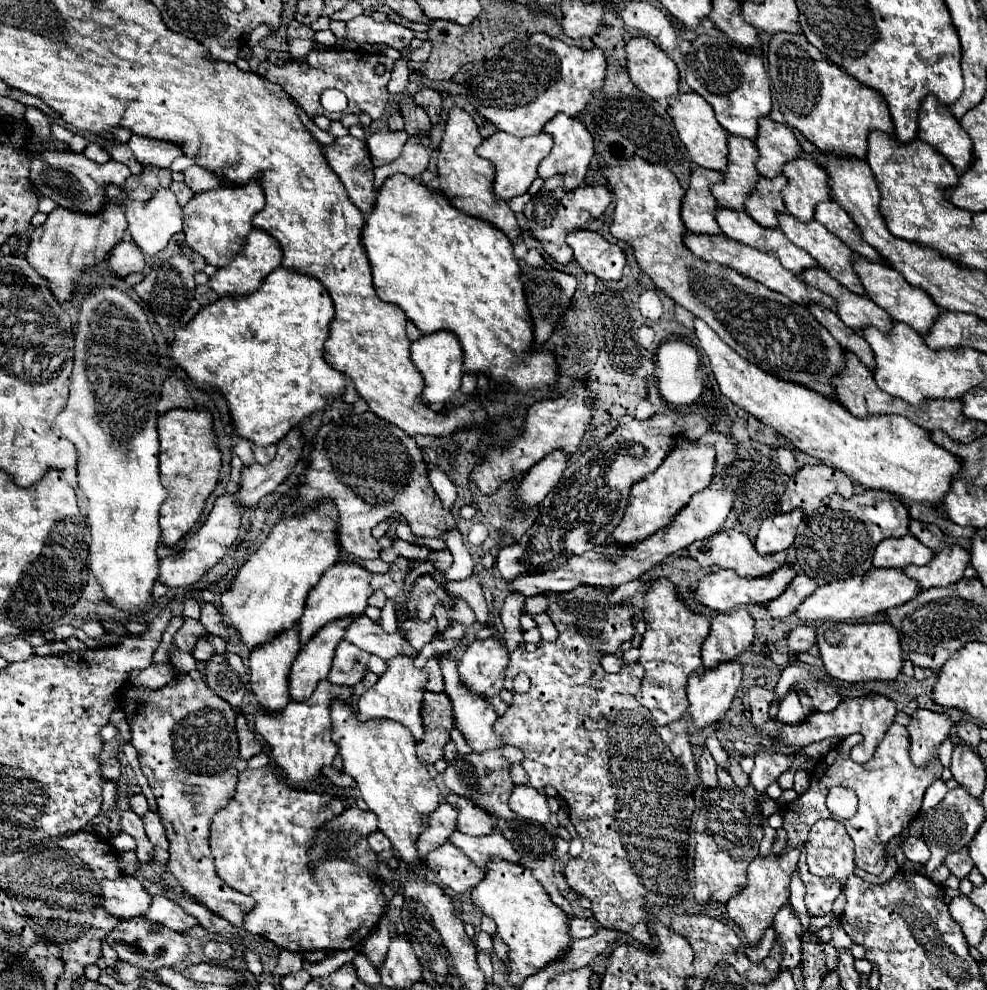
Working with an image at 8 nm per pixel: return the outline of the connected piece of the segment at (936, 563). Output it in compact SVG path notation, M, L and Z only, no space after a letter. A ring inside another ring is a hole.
M945 546L927 566L907 566L903 572L919 584L921 590L933 586L949 586L963 578L969 564L969 552L961 546Z

